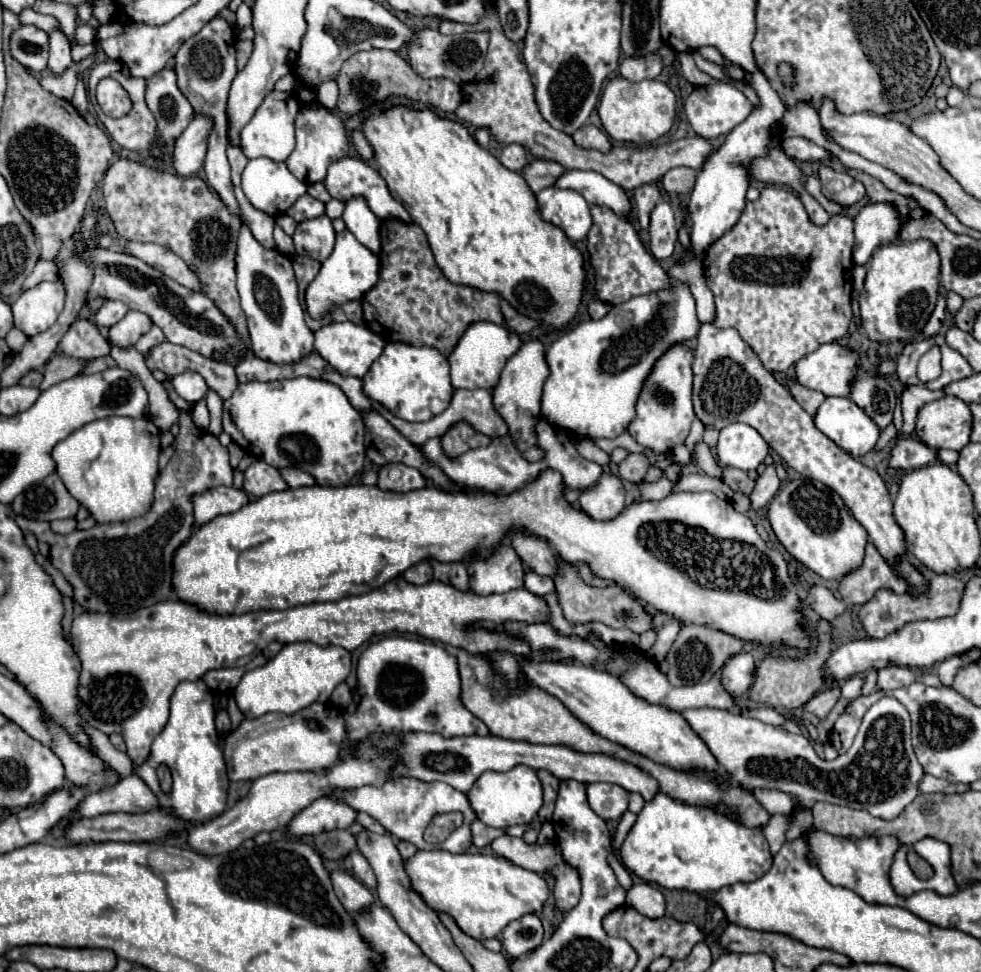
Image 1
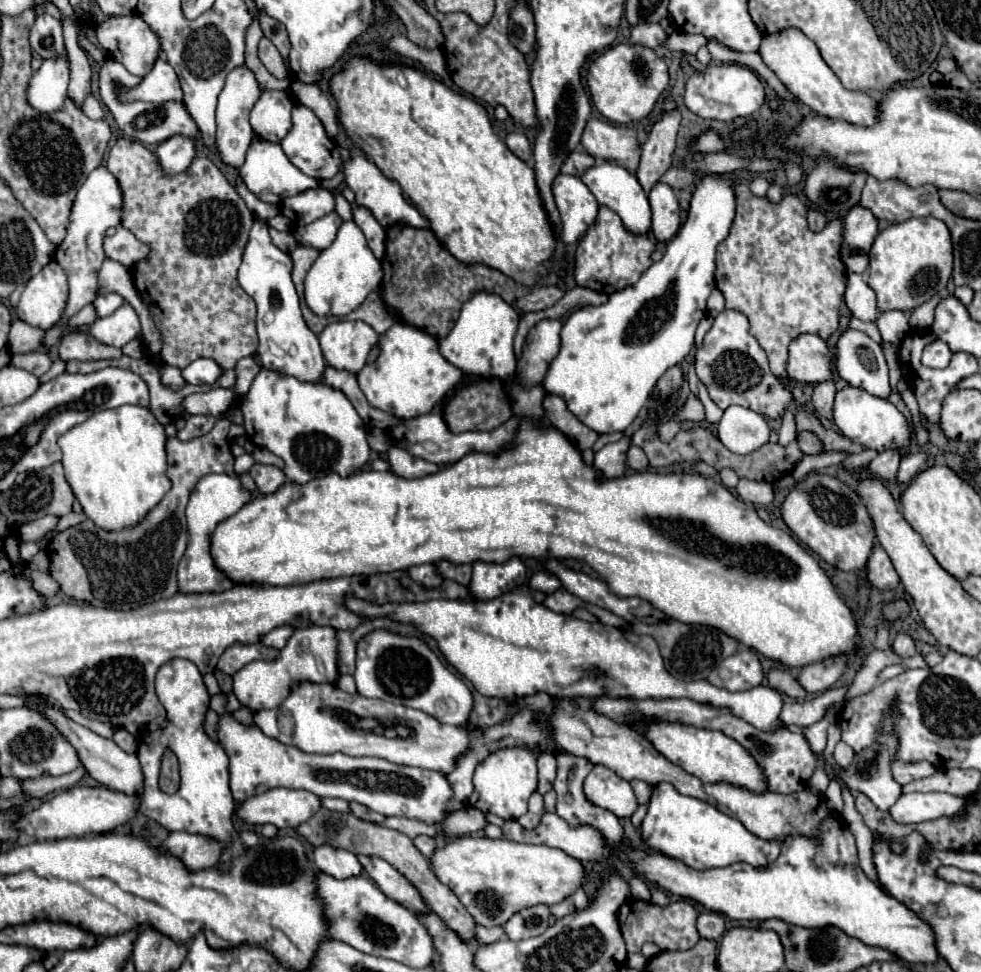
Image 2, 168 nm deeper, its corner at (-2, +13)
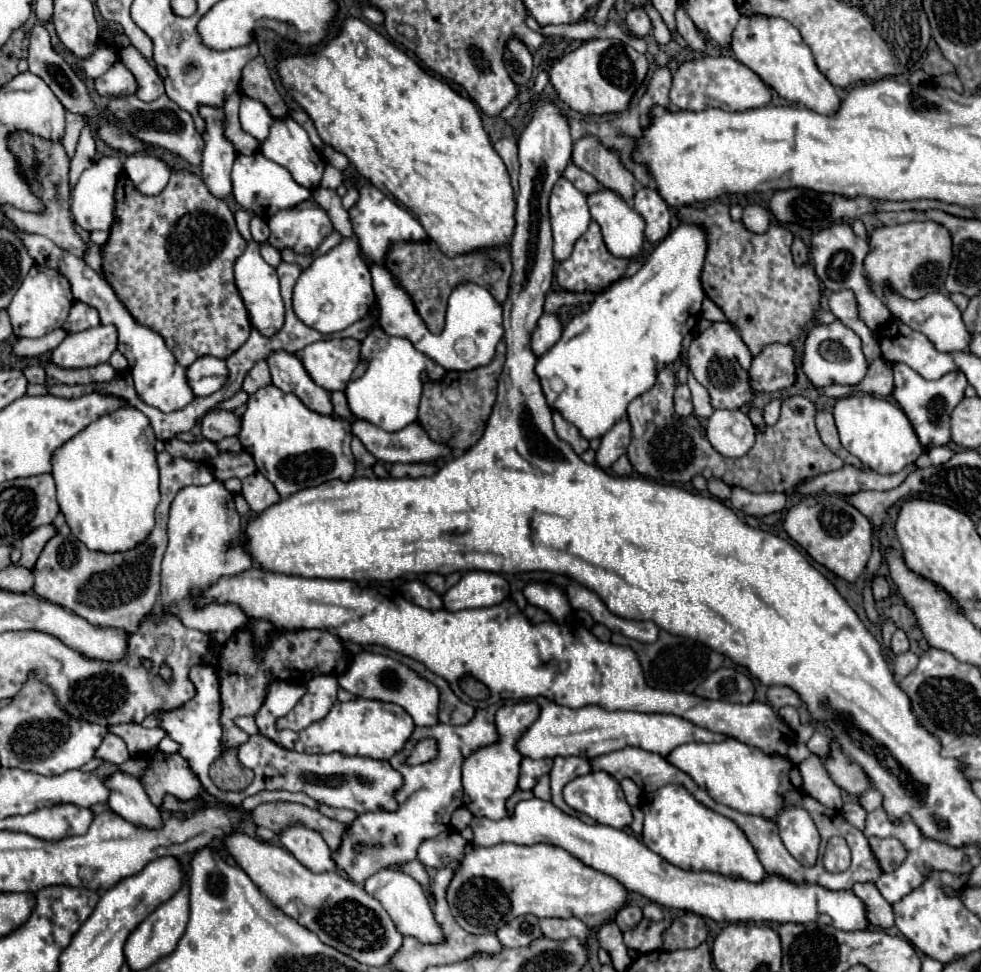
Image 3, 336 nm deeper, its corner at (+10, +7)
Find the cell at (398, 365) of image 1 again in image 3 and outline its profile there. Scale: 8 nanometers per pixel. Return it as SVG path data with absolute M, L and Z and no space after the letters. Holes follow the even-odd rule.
M376 327L364 341L362 341L362 359L368 361L368 367L360 379L348 383L344 395L348 399L350 411L388 433L400 431L406 425L414 423L418 417L418 403L422 395L422 373L428 373L432 381L440 381L444 377L444 367L436 361L420 353L408 339L392 337Z

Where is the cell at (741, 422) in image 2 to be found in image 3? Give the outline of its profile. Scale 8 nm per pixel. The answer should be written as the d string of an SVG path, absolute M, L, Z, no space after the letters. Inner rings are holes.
M716 409L706 425L712 447L724 457L746 455L756 437L756 427L740 409Z

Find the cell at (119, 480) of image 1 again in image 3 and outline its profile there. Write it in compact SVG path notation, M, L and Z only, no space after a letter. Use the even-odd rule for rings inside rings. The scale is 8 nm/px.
M120 407L114 413L90 423L78 437L72 437L54 451L52 477L56 481L58 505L72 531L90 551L124 553L144 543L154 529L154 509L160 501L158 491L158 467L154 451L154 431L148 417L134 407Z

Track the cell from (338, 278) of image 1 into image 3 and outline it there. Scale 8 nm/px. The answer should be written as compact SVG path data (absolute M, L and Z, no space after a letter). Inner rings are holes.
M354 237L342 239L342 243L330 253L314 259L314 263L304 269L302 277L296 281L292 301L298 319L324 335L344 331L346 327L360 321L374 301L374 291L370 269L360 255L358 241Z

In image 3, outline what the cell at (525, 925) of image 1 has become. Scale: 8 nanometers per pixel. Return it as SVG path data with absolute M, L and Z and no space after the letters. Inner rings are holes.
M522 915L498 929L496 935L504 947L526 947L530 941L542 937L542 931L538 927L538 917Z

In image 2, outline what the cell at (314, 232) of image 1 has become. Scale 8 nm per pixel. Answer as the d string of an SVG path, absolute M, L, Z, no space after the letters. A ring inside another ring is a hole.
M332 211L320 219L316 219L314 223L310 225L302 225L302 227L296 227L292 231L294 239L300 243L300 245L306 245L306 247L314 247L318 251L330 247L330 243L334 241L336 237L336 231L340 227L342 219Z

